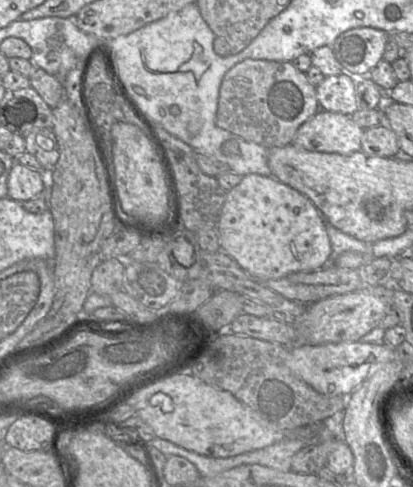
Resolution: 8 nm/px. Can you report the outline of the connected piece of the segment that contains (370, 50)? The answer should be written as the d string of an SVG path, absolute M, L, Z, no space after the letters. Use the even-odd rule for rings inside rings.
M358 27L345 31L331 45L343 72L368 75L382 60L389 34L372 27Z

